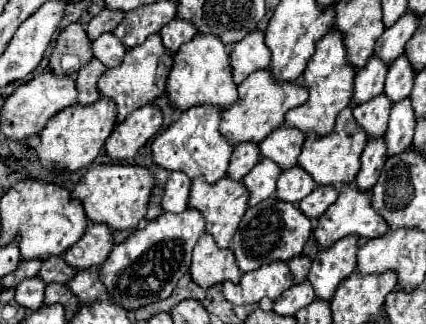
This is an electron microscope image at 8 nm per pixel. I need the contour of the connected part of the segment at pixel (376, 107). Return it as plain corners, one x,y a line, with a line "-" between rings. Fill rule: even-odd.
379,94
365,104
355,104
353,116
355,116
357,124
363,124
367,136
375,138
375,136
385,134
391,106
393,106
393,102
385,94

